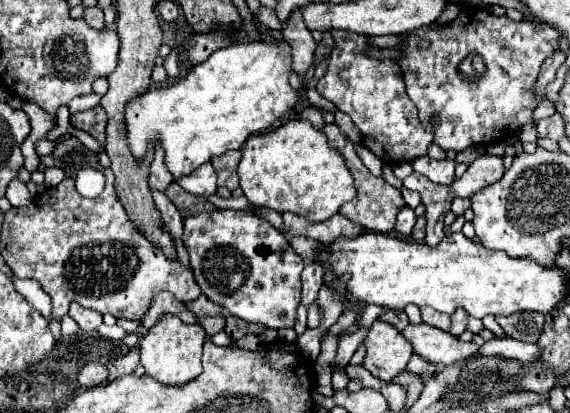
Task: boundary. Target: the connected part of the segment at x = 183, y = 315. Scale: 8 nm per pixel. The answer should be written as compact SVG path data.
M161 293L161 295L155 295L155 299L153 299L153 303L151 303L151 307L149 307L149 311L147 311L147 315L145 315L141 327L149 329L149 327L153 327L155 323L159 323L165 315L177 315L177 317L183 319L185 323L197 323L197 321L199 321L199 317L197 317L195 313L191 313L191 311L189 311L181 301L177 301L173 295Z

